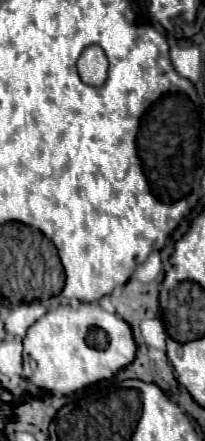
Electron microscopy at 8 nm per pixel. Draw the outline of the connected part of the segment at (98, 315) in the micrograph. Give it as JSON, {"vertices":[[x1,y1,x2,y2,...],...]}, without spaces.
{"vertices":[[59,294,50,298,47,303,47,313,29,327,23,339,23,377,29,381,31,389,38,387,61,395,73,395,75,391,91,383,97,383,101,379,111,379,119,369,129,365,133,357,135,357,135,341,129,323,101,309,98,301,73,303,70,299,61,298]]}

